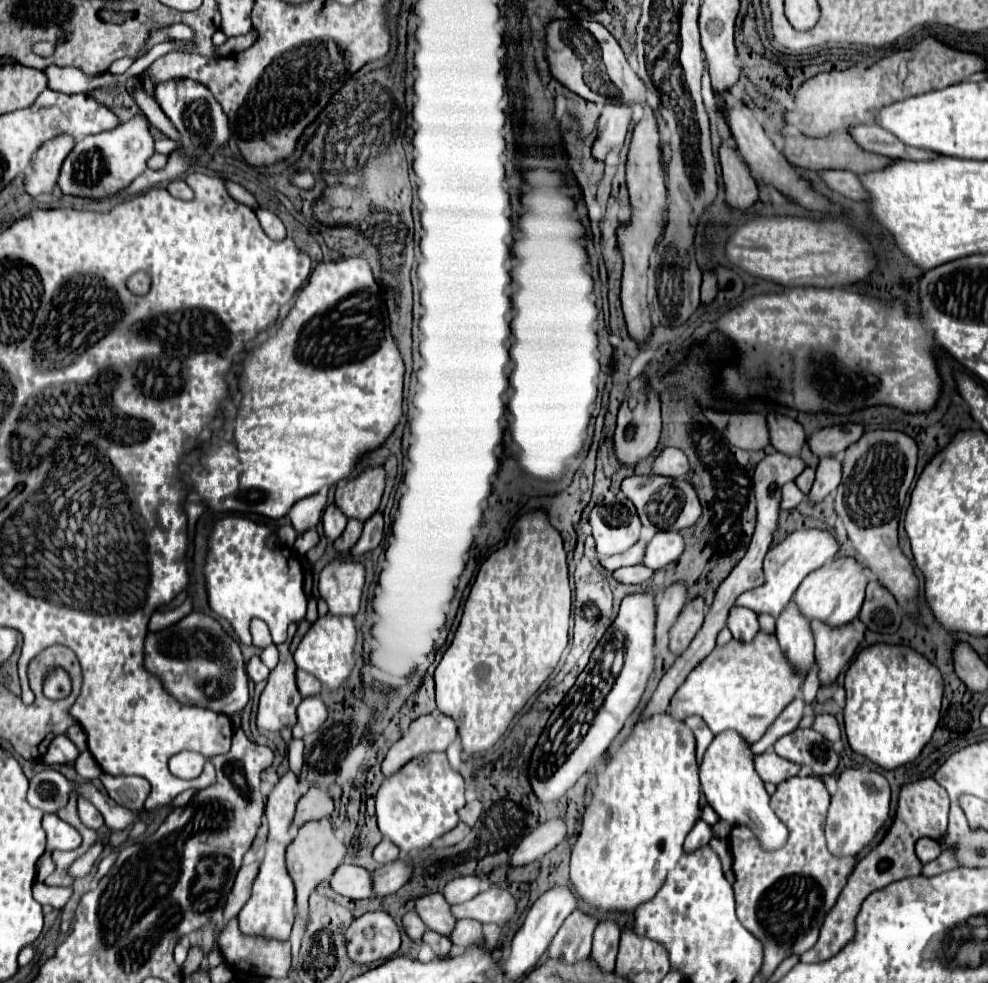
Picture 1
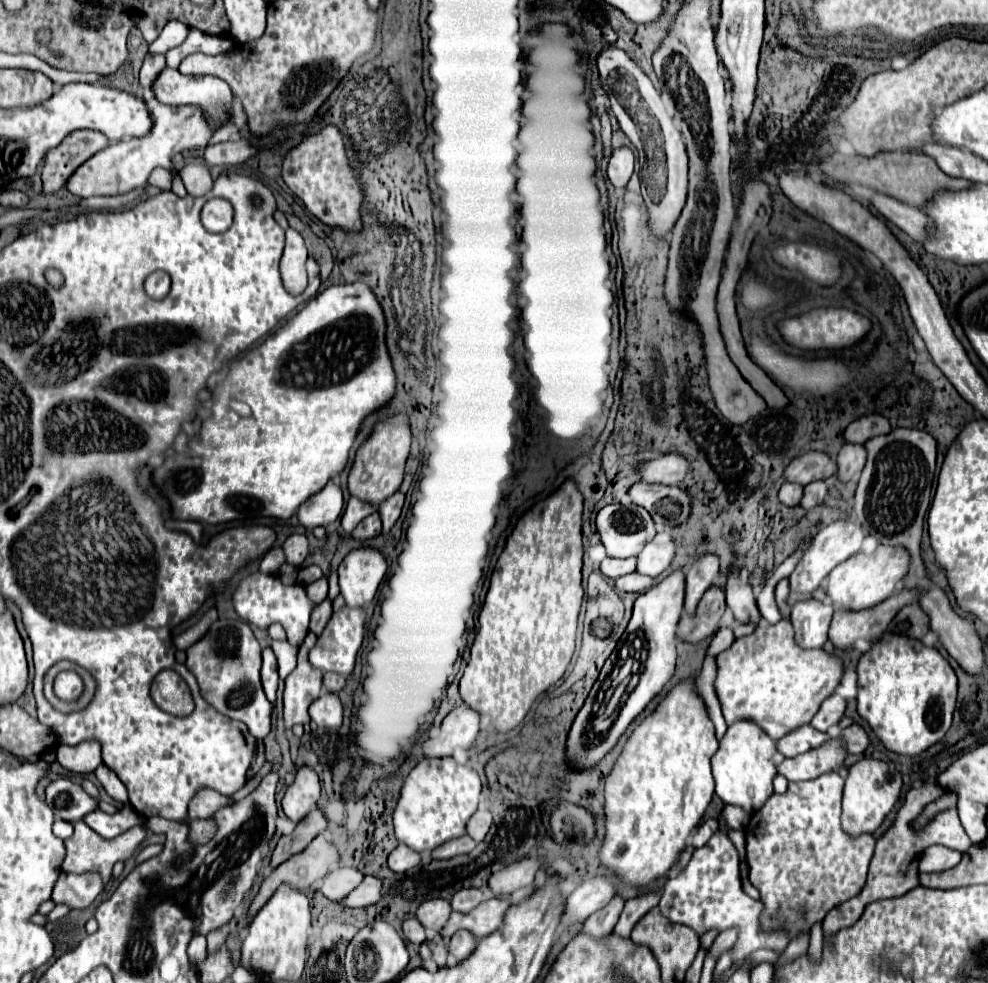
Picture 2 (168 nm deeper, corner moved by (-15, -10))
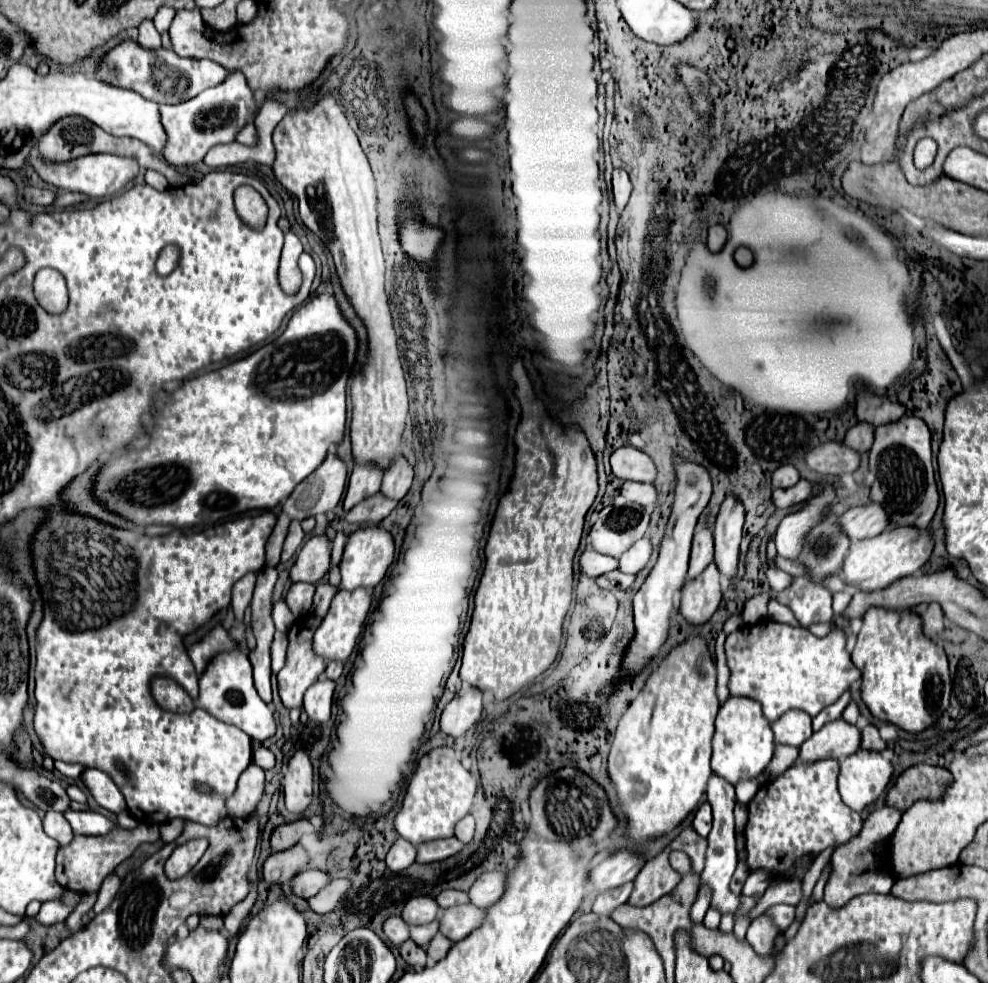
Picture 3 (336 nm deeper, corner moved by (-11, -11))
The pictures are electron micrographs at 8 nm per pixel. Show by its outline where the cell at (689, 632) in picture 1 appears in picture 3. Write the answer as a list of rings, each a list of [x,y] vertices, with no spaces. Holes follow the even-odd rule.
[[[710,563],[698,579],[688,579],[682,589],[680,613],[694,625],[708,621],[722,601],[722,589],[718,581],[720,573],[716,563]]]

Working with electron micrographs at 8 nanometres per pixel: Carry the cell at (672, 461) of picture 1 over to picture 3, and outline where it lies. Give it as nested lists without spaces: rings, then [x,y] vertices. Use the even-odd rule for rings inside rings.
[[[620,447],[610,457],[612,473],[624,481],[654,483],[656,465],[654,461],[636,447]]]

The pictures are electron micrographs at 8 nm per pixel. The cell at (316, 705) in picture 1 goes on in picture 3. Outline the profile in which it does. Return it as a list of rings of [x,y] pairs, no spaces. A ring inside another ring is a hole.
[[[324,677],[318,679],[304,695],[304,709],[308,717],[318,723],[326,723],[330,719],[332,695],[334,695],[334,681]]]

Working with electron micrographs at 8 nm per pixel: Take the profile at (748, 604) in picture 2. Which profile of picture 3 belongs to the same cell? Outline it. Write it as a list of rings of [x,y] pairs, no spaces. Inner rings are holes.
[[[728,495],[720,505],[720,513],[714,525],[714,545],[716,545],[716,565],[730,581],[736,575],[738,551],[744,525],[744,503],[736,495]]]

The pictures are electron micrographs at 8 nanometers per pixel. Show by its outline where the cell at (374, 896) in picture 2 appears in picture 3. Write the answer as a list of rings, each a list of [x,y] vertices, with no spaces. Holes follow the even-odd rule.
[[[334,879],[332,883],[328,883],[328,887],[322,887],[312,899],[306,899],[308,907],[314,913],[324,915],[324,913],[332,911],[338,905],[338,901],[344,899],[344,895],[346,895],[348,889],[350,889],[350,881],[346,881],[346,879]]]

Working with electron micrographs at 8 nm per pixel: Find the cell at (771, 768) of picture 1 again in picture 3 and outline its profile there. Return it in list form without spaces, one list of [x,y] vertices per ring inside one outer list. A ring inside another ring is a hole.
[[[836,719],[824,725],[820,731],[812,733],[800,745],[802,761],[818,761],[818,759],[842,759],[852,755],[860,747],[860,729],[844,719]]]

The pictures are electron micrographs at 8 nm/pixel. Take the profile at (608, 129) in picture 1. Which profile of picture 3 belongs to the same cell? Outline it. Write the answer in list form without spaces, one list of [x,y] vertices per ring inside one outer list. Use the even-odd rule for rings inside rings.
[[[614,169],[614,173],[612,173],[612,193],[614,193],[614,203],[616,203],[618,211],[622,211],[626,207],[630,191],[632,191],[632,183],[628,179],[628,173],[624,169]]]

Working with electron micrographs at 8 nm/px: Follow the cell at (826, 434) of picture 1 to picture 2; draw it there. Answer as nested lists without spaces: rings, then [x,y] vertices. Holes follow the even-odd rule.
[[[866,416],[866,418],[858,418],[844,430],[844,442],[846,444],[864,444],[866,440],[870,440],[874,436],[888,434],[888,432],[890,432],[890,424],[886,418]]]

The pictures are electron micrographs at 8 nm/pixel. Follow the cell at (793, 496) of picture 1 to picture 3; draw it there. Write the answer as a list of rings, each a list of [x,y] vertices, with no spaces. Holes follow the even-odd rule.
[[[784,465],[784,467],[778,467],[774,473],[772,473],[772,487],[774,489],[786,489],[786,487],[792,487],[796,485],[800,479],[800,473],[794,465]]]

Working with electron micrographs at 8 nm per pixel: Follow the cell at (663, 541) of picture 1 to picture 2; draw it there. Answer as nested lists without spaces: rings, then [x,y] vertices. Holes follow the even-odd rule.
[[[658,532],[652,542],[644,546],[644,550],[638,556],[638,572],[646,576],[660,576],[666,572],[676,556],[676,544],[672,540],[670,532]]]

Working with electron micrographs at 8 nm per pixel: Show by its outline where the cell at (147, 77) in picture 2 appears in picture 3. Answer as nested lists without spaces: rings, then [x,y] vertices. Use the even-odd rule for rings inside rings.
[[[152,19],[140,23],[140,27],[138,27],[138,43],[142,47],[150,47],[150,49],[160,47],[160,33],[156,31]]]

